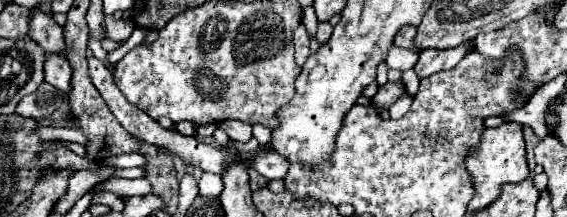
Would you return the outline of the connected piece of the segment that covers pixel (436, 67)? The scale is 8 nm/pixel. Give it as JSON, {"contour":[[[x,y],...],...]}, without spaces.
{"contour":[[[463,43],[455,49],[423,49],[419,53],[419,61],[415,65],[415,73],[423,79],[429,77],[437,71],[445,71],[445,69],[453,69],[463,55],[469,51],[469,43]]]}

